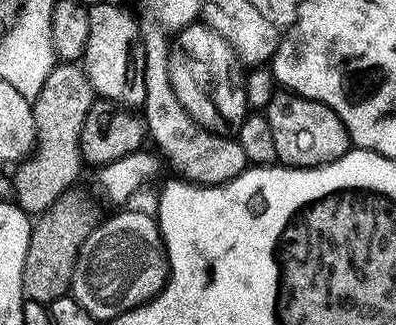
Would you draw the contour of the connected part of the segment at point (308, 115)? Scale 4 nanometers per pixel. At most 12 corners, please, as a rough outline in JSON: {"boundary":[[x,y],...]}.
{"boundary":[[281,89],[263,109],[278,164],[322,167],[350,150],[331,108]]}

